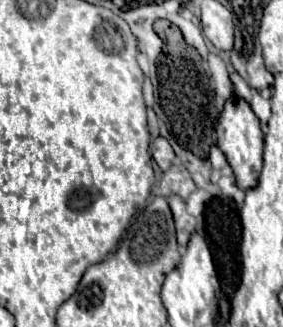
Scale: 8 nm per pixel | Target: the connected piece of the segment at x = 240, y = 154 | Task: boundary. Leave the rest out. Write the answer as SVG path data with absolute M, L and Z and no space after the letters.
M227 99L225 107L217 119L217 145L225 153L235 177L237 185L247 191L257 183L263 165L263 131L259 127L259 119L253 113L251 105L245 99Z

